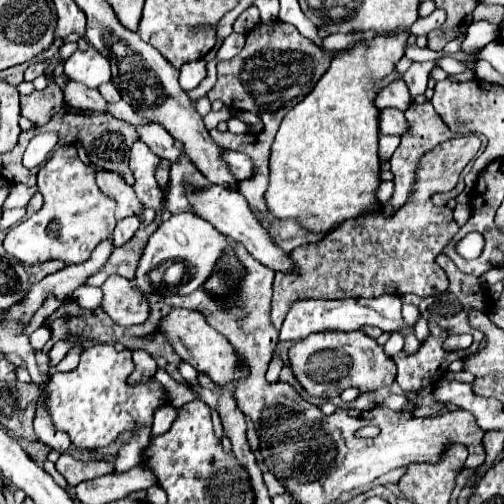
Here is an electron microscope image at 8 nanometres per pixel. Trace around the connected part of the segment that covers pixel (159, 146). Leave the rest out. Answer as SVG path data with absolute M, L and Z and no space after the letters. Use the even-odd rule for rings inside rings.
M149 122L149 124L135 126L135 130L139 134L139 140L145 142L153 150L153 154L157 154L159 158L167 158L167 160L175 162L177 156L181 154L181 150L177 150L171 144L171 134L167 134L167 130L163 130L163 126Z

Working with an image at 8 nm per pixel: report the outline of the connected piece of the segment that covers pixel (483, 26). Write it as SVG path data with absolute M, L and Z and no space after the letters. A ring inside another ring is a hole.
M485 20L473 22L467 27L466 38L461 50L471 52L473 48L480 48L499 37L499 29Z

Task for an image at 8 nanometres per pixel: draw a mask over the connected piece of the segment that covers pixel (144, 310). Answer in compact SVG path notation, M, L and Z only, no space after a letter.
M111 276L101 286L103 302L101 308L111 316L111 320L119 326L141 324L149 316L147 298L139 292L131 290L131 284L123 276Z

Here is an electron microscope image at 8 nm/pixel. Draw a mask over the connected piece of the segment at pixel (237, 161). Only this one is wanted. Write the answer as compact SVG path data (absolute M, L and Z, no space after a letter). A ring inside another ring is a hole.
M223 150L223 162L227 162L227 168L231 170L231 174L235 174L237 180L245 180L253 174L253 162L243 152Z

